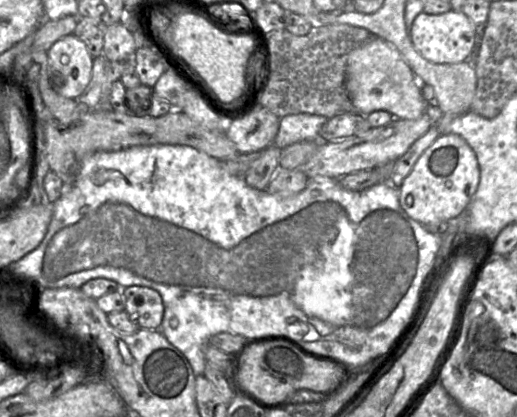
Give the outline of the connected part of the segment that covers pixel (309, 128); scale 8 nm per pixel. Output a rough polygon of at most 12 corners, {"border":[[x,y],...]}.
{"border":[[313,114],[280,118],[273,145],[280,150],[320,141],[328,118]]}

